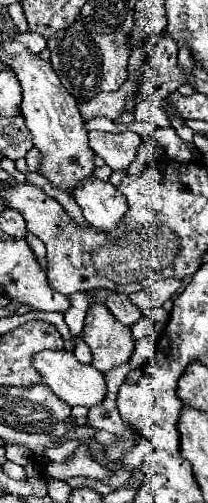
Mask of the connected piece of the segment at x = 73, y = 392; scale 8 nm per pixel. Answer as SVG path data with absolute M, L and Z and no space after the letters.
M42 350L40 354L32 356L32 366L42 378L42 384L48 386L60 400L64 400L68 406L86 406L92 408L106 396L106 380L104 374L98 372L94 366L80 364L74 356L74 352L66 350Z

